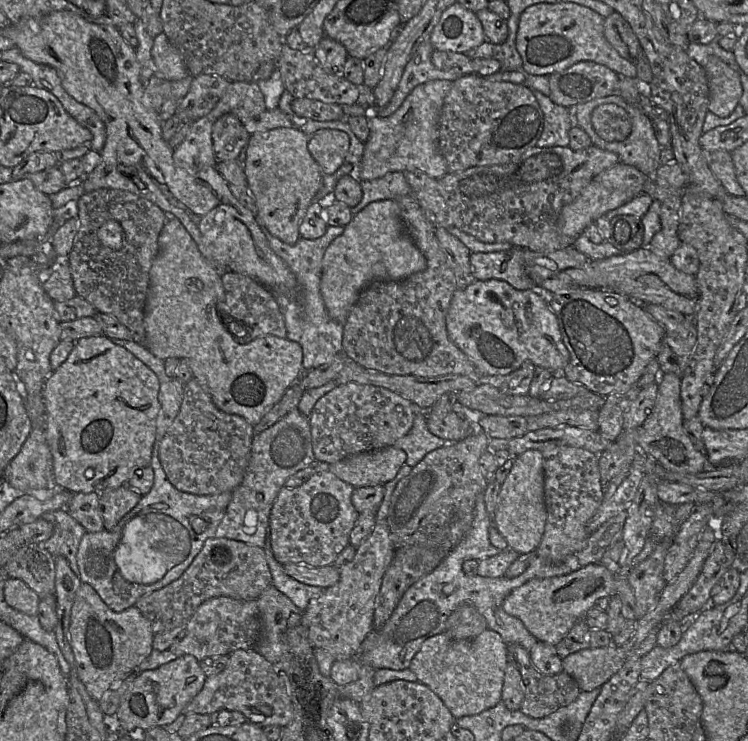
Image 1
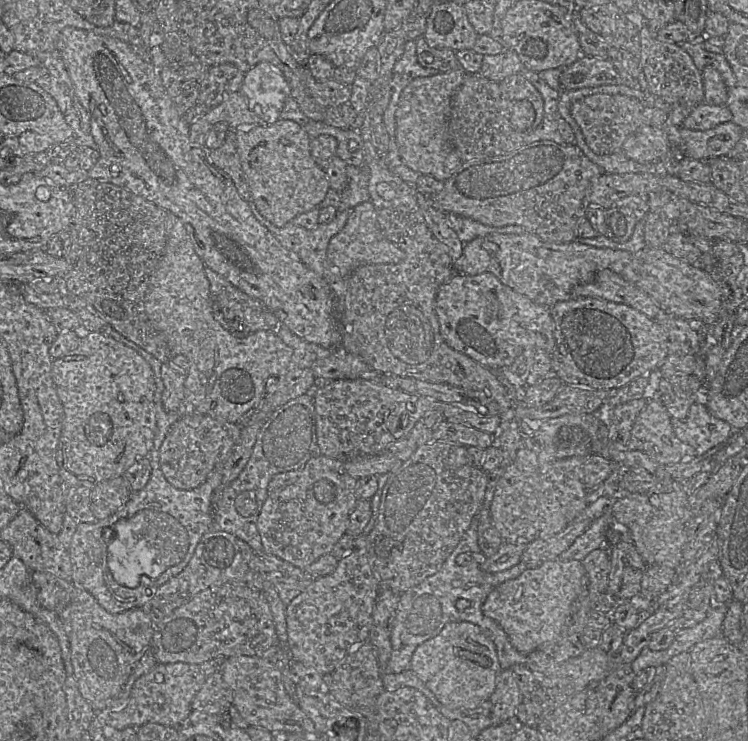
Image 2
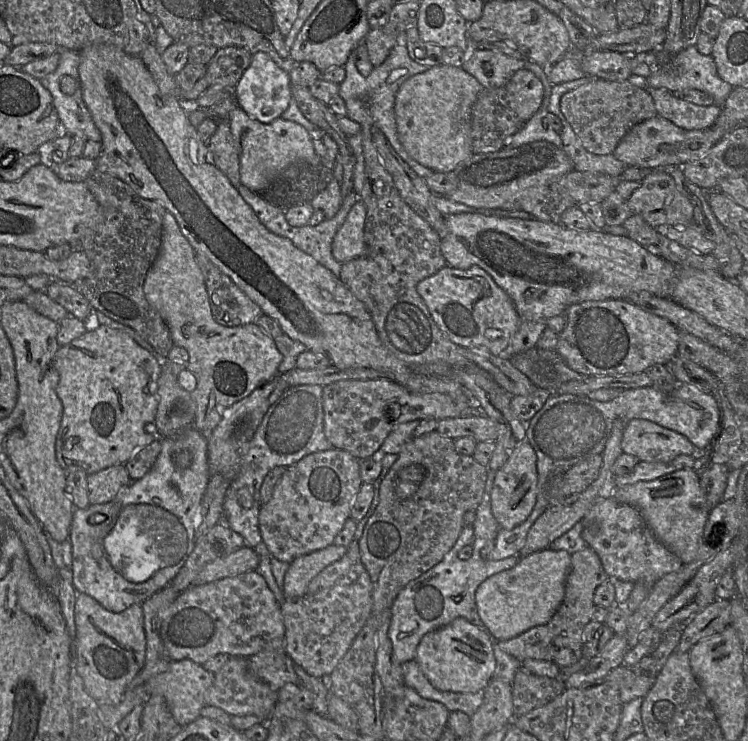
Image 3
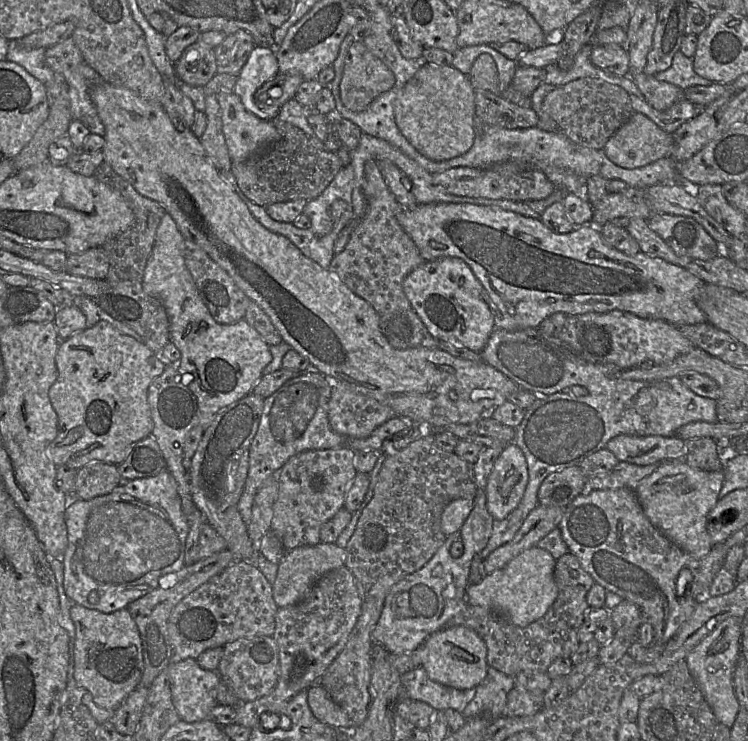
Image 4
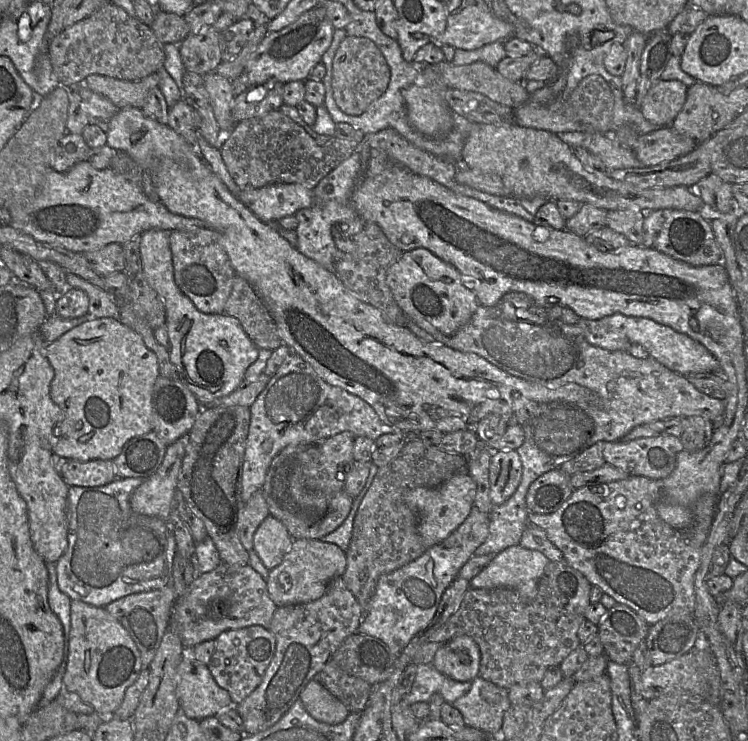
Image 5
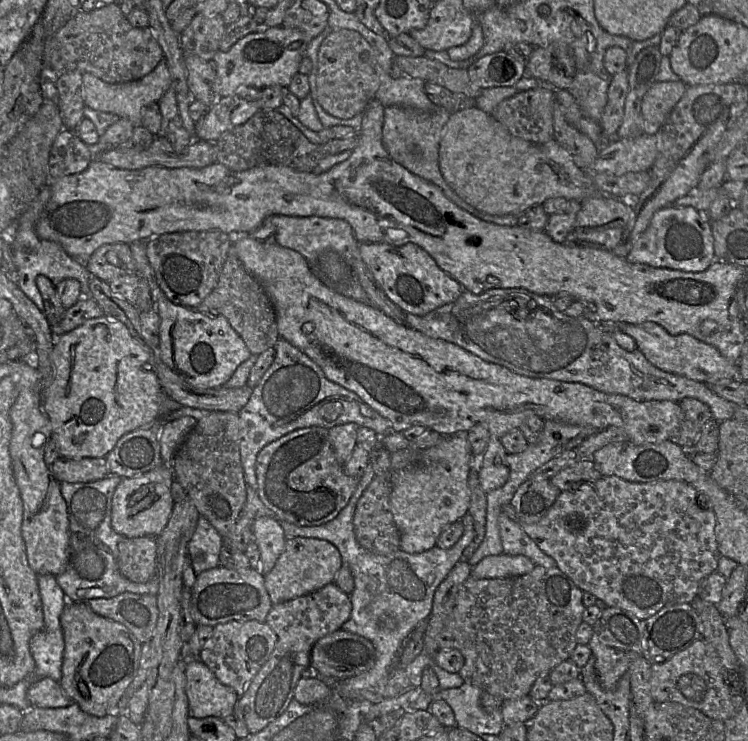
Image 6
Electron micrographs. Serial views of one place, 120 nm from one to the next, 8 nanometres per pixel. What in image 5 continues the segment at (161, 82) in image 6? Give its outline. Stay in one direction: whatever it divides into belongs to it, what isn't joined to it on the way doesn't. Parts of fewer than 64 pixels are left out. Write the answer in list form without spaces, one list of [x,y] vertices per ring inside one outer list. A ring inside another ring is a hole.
[[[152,73],[140,81],[125,81],[104,75],[89,75],[83,84],[91,91],[109,99],[119,109],[142,109],[149,91],[159,85],[158,73]]]

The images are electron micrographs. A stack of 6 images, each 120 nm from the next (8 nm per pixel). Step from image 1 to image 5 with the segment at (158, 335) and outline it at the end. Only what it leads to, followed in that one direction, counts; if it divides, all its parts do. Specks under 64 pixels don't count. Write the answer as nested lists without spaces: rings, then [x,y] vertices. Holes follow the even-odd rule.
[[[150,229],[141,235],[140,255],[142,269],[148,283],[160,295],[166,310],[166,328],[170,339],[170,360],[176,366],[187,388],[196,396],[202,407],[212,407],[212,403],[234,391],[243,381],[247,368],[255,362],[259,348],[251,341],[239,320],[233,316],[201,312],[177,286],[174,280],[172,253],[170,249],[171,232]],[[184,434],[168,445],[160,467],[135,489],[130,497],[135,512],[166,521],[169,519],[188,441],[189,434]]]

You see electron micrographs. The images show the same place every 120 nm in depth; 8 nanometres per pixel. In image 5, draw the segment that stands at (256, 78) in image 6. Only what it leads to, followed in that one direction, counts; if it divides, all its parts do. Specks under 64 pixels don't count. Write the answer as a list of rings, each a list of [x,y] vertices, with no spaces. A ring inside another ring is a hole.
[[[321,6],[303,13],[292,24],[277,32],[268,32],[247,62],[244,71],[250,85],[276,80],[283,84],[309,79],[311,70],[321,63],[323,54],[330,47],[335,28]]]

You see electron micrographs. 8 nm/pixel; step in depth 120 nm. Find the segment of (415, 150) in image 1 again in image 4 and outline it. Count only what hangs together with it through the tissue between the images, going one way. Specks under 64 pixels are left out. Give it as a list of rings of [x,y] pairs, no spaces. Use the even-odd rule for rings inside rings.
[[[425,62],[395,99],[397,126],[408,142],[430,160],[460,156],[475,140],[475,91],[468,76],[452,65]]]

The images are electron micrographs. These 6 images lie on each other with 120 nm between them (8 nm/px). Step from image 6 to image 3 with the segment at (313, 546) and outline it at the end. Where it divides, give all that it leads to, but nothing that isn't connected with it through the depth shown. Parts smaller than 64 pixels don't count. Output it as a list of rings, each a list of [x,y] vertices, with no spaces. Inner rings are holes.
[[[329,545],[321,550],[300,556],[289,563],[281,590],[285,600],[301,597],[310,581],[324,568],[340,560],[347,547]]]

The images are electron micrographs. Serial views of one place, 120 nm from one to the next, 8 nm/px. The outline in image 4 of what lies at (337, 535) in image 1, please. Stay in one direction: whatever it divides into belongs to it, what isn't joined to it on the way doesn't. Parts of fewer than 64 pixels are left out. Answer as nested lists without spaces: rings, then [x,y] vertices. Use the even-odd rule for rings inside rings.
[[[350,448],[307,450],[291,457],[278,471],[278,494],[272,507],[270,530],[278,536],[286,551],[299,546],[321,543],[320,529],[344,507],[346,492],[357,473],[355,452]]]

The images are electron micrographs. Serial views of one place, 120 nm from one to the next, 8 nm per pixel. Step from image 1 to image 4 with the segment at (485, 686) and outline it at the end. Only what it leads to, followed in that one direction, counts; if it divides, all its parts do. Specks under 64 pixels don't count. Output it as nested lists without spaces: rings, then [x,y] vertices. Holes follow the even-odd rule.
[[[466,626],[446,627],[422,643],[421,666],[429,678],[459,690],[476,688],[487,676],[487,647],[473,629]]]

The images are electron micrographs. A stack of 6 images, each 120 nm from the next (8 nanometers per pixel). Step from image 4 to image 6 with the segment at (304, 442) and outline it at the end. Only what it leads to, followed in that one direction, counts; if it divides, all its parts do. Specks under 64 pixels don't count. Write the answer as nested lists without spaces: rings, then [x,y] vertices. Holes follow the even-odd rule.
[[[280,337],[273,348],[275,350],[273,363],[253,388],[247,404],[238,412],[241,463],[245,474],[245,482],[249,487],[257,489],[255,465],[260,450],[267,444],[294,430],[312,426],[331,429],[337,425],[353,422],[358,424],[359,427],[374,430],[379,438],[389,431],[395,432],[386,418],[382,417],[354,392],[327,379],[320,366],[290,342]]]

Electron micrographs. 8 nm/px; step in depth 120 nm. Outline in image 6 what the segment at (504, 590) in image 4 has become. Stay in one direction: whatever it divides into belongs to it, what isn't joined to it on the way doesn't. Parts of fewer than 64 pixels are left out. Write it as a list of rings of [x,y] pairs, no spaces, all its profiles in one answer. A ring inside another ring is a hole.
[[[504,553],[487,556],[472,568],[470,576],[474,579],[496,579],[522,576],[531,572],[535,564],[523,555]]]

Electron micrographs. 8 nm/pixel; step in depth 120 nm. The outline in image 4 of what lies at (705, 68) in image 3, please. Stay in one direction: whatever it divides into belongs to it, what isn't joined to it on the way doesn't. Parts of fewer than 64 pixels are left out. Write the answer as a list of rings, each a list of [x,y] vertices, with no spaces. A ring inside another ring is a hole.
[[[680,50],[674,55],[672,65],[654,77],[659,81],[674,84],[682,90],[697,85],[709,86],[713,83],[699,76],[693,69],[693,59],[685,56]]]

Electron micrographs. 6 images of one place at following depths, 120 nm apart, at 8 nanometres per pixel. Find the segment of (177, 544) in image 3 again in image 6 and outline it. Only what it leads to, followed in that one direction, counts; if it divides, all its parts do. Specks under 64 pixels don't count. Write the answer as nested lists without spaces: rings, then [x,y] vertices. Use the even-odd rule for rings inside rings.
[[[109,474],[103,479],[87,483],[61,482],[61,494],[69,516],[68,562],[56,582],[68,602],[88,602],[93,599],[111,599],[122,594],[156,595],[158,580],[136,583],[124,577],[118,567],[118,545],[125,538],[111,526],[112,497],[122,477]]]

